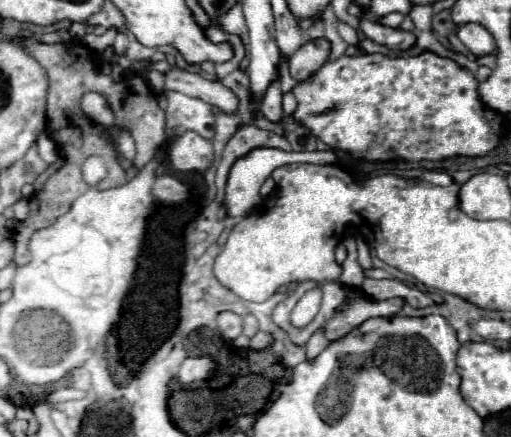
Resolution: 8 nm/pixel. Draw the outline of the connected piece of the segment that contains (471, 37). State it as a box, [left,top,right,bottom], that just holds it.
[457,24,495,56]

